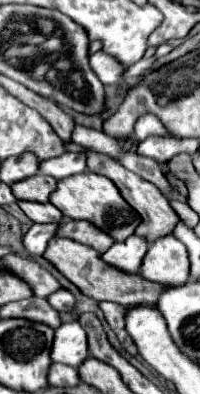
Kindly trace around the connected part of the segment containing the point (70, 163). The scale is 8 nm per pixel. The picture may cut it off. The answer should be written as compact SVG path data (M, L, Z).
M64 152L58 158L40 162L40 172L56 180L86 172L86 152Z

